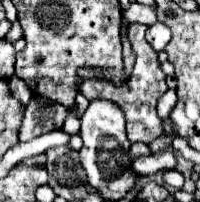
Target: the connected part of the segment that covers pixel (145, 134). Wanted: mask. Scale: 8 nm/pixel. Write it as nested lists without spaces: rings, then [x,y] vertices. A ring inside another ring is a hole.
[[[131,23],[129,25],[129,43],[133,47],[135,53],[135,67],[133,73],[129,77],[129,81],[125,81],[125,85],[109,85],[109,81],[101,81],[101,79],[87,79],[85,83],[81,83],[79,91],[91,101],[91,99],[109,99],[113,103],[117,103],[123,111],[125,111],[125,119],[127,119],[127,137],[129,141],[143,141],[143,143],[151,143],[153,139],[157,139],[159,135],[163,135],[161,129],[161,119],[157,117],[155,105],[157,99],[167,91],[167,83],[165,83],[165,73],[161,71],[161,63],[157,59],[157,51],[147,43],[145,39],[145,31],[147,27],[141,23]]]

